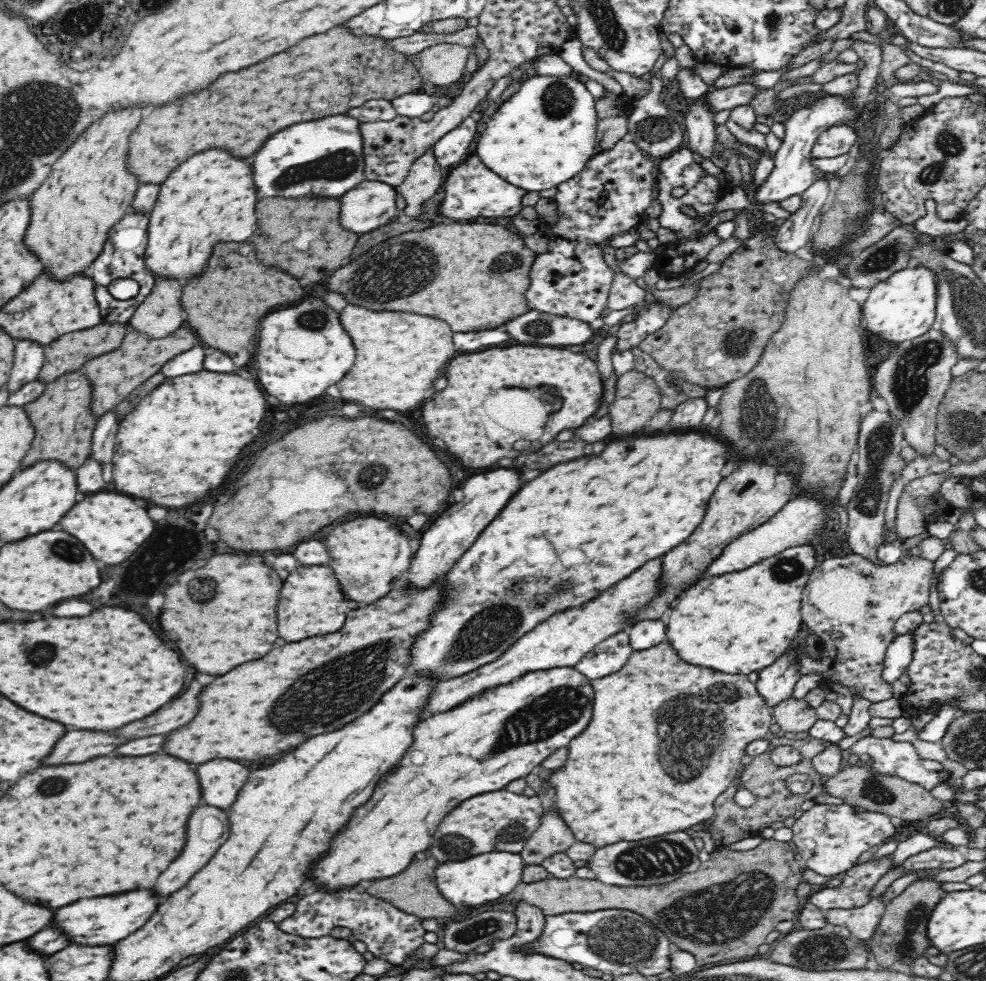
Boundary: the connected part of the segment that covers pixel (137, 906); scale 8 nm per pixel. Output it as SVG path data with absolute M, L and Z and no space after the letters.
M134 890L134 892L116 894L116 896L88 898L88 900L78 900L74 904L60 908L56 912L56 920L52 922L52 926L62 928L70 936L72 944L88 944L88 946L116 944L118 940L142 928L148 922L148 918L152 918L158 906L160 906L160 900L156 892L152 890Z

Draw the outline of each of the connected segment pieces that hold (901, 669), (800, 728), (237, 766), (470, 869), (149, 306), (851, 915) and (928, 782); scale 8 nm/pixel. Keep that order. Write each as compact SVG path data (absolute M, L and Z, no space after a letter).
M912 631L894 637L885 652L882 674L884 681L894 683L908 670L913 659L914 647L915 636Z
M787 698L772 711L784 733L809 731L817 721L816 709L810 707L804 699Z
M210 760L196 770L202 786L202 798L210 806L229 809L246 784L248 768L234 760Z
M487 852L462 862L448 862L436 868L440 895L457 910L488 906L512 893L522 883L521 853Z
M155 278L151 292L136 308L128 325L149 338L164 338L182 326L182 286L178 280Z
M874 898L859 908L828 910L825 917L829 926L845 926L853 937L866 942L871 941L884 912L883 900Z
M866 735L852 744L849 754L855 754L865 760L865 764L869 766L870 771L876 773L876 776L898 776L906 779L909 783L919 784L931 791L939 784L948 782L952 777L944 766L934 760L922 759L918 757L916 748L909 741L896 741L892 737L874 737Z

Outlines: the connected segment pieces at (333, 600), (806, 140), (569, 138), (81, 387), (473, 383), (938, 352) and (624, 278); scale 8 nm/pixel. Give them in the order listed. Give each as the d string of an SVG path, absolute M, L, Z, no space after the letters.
M298 566L298 570L292 572L284 584L280 598L282 602L278 606L278 614L282 616L278 616L278 632L286 642L298 642L304 638L338 632L346 620L346 614L352 610L352 602L344 598L338 580L328 566Z
M853 93L846 97L843 95L823 95L814 98L809 106L802 105L795 108L785 122L785 136L782 139L782 146L775 153L774 168L767 181L756 192L758 204L778 202L793 195L800 195L817 178L814 174L814 167L810 165L811 150L818 136L825 130L837 128L840 124L850 124L860 118L861 108L855 103Z
M552 75L531 77L486 122L474 154L478 154L492 172L528 193L540 193L542 190L557 187L584 170L588 161L596 154L596 103L586 89L584 78Z
M81 369L66 372L47 383L44 393L23 407L35 428L35 437L24 457L21 468L40 460L59 460L70 468L78 469L91 456L92 435L98 417L92 412L93 386Z
M512 346L466 354L454 358L446 366L448 388L440 394L434 394L424 404L422 418L428 426L428 434L440 438L464 466L484 468L502 458L516 458L520 452L513 450L513 444L518 440L528 440L530 450L534 452L560 432L579 428L592 420L603 404L604 383L600 375L596 362L583 353L574 354L564 348Z
M935 322L921 337L900 343L894 354L878 366L873 377L876 393L886 401L888 414L897 421L903 440L917 452L918 458L936 456L937 412L953 380L952 367L959 361L956 349L938 326Z
M616 272L614 278L612 278L606 306L610 308L610 310L624 310L628 308L635 312L639 309L642 300L644 300L645 294L646 291L644 286L638 283L638 281L632 279L625 273Z

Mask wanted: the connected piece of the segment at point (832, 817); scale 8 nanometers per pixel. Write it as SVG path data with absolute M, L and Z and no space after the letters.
M815 803L795 820L791 827L791 842L798 849L804 867L822 875L834 876L847 872L858 858L872 846L884 844L897 833L897 822L885 814L870 810L858 811L843 803L829 805Z

